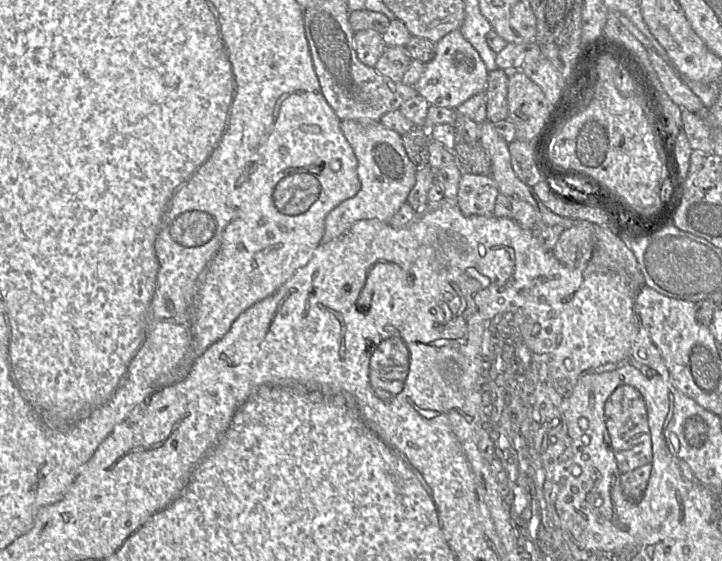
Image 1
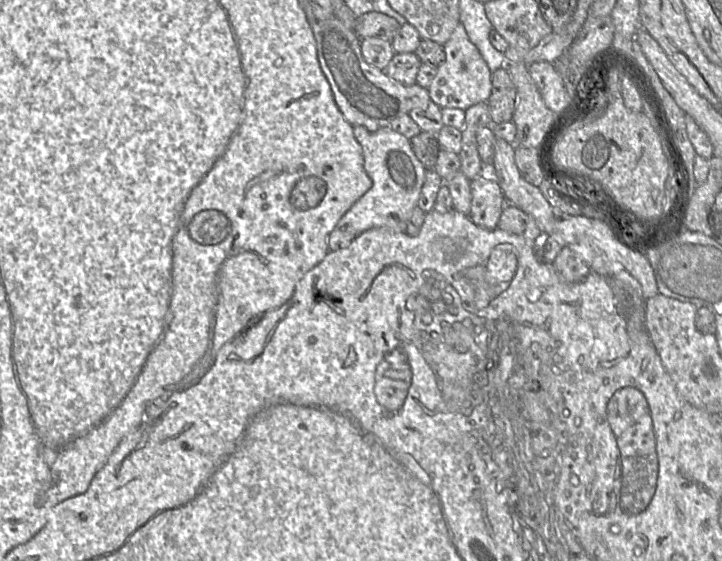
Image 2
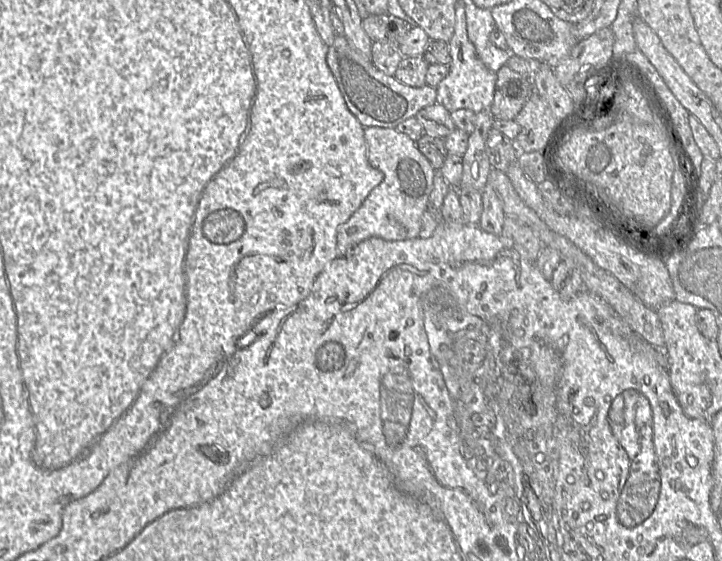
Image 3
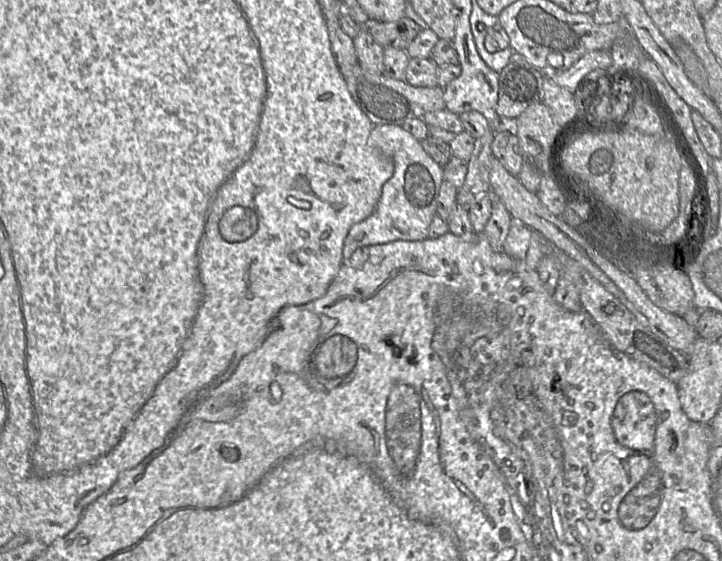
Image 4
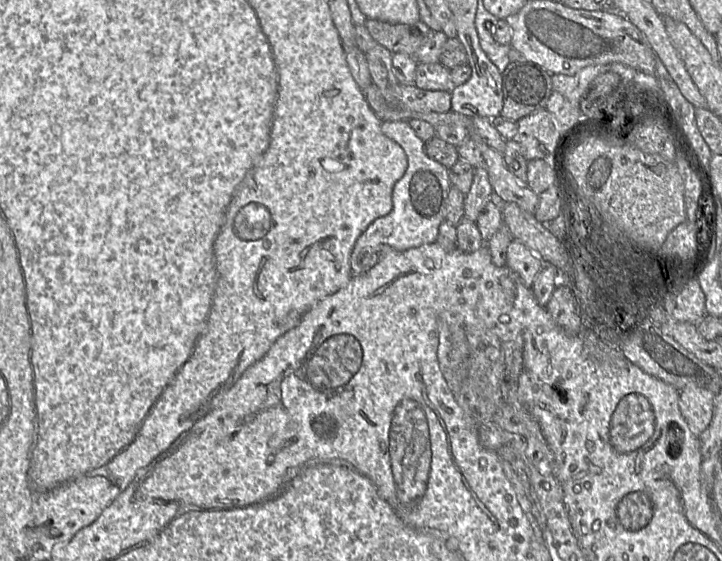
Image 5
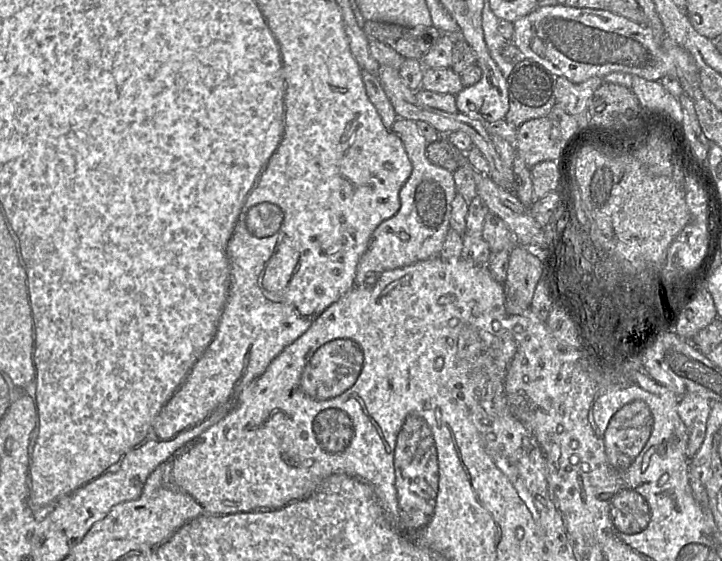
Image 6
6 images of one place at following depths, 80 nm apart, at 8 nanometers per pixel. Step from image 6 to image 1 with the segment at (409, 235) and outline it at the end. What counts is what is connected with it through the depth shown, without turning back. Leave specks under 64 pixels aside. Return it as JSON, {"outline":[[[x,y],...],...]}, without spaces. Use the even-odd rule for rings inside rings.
{"outline":[[[342,120],[340,127],[357,158],[361,188],[355,196],[328,213],[322,243],[343,235],[360,220],[377,219],[389,224],[400,206],[407,201],[417,171],[404,149],[401,135],[385,127],[380,121]]]}

